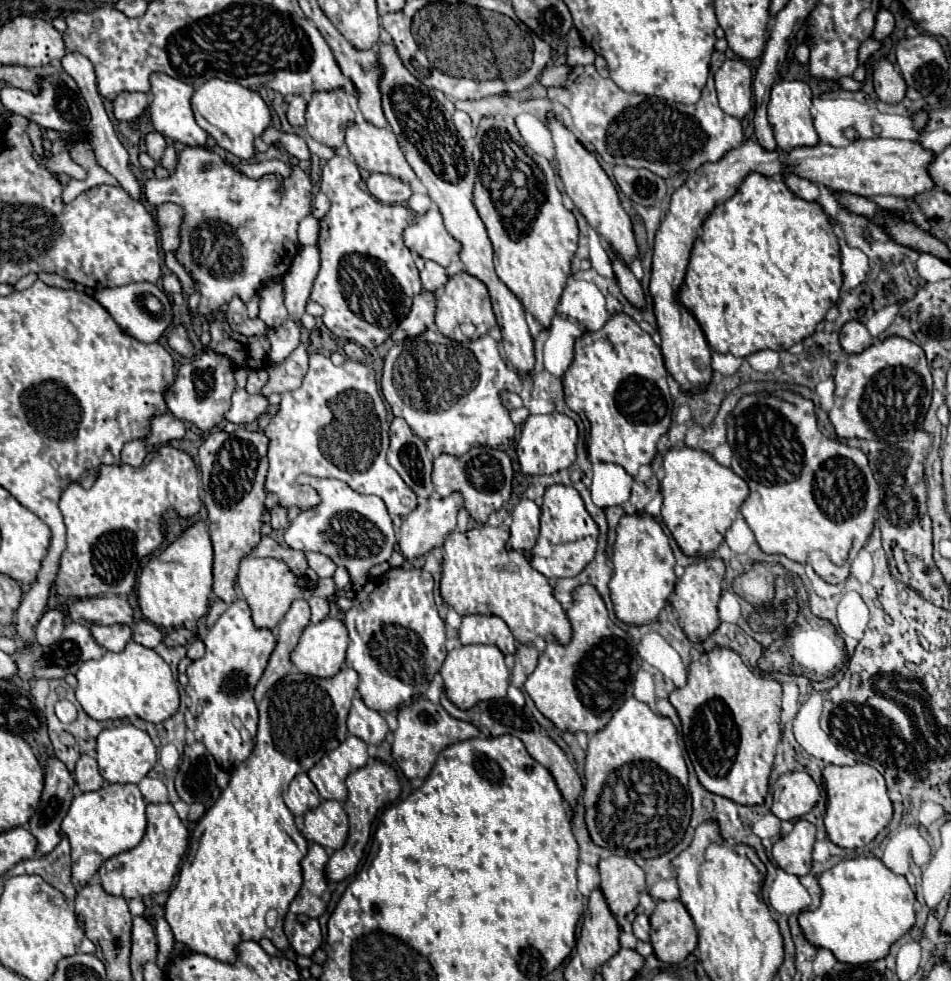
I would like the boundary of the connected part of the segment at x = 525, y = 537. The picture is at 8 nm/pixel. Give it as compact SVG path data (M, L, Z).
M521 498L513 510L511 538L507 542L507 548L529 552L539 536L539 516L541 508L533 500Z

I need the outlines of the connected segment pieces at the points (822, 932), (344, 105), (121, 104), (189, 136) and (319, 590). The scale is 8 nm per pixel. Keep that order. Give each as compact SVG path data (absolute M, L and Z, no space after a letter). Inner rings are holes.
M869 856L869 858L853 858L853 860L843 860L837 866L825 870L819 878L819 886L823 890L821 894L821 906L815 912L801 912L799 914L799 926L813 942L817 948L827 948L833 952L833 956L839 962L845 964L865 964L865 962L875 962L881 960L889 953L889 946L899 940L903 934L911 930L915 924L915 892L907 884L905 876L893 874L879 858Z
M345 90L313 92L307 104L307 132L313 140L339 148L345 144L345 130L353 126L355 112Z
M121 92L115 100L113 100L113 112L117 120L135 120L137 116L141 116L141 112L147 108L149 104L149 96L141 94L141 92Z
M155 72L151 74L151 104L149 104L149 114L151 114L151 122L155 126L157 132L165 134L167 138L173 138L177 142L183 142L187 146L205 146L207 142L207 134L197 126L195 116L191 112L189 106L189 98L193 94L193 88L181 80L175 80L167 74Z
M323 578L323 580L317 580L317 584L311 588L313 596L323 596L323 598L329 598L333 596L337 590L335 590L335 584L331 578Z

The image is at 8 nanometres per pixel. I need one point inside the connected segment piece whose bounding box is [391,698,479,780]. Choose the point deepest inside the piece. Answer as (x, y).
(424, 729)

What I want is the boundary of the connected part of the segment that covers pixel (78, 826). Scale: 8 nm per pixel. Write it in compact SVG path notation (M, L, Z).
M105 784L97 792L75 796L61 824L71 842L71 878L75 886L87 886L107 858L131 850L141 842L147 826L145 808L147 802L135 784Z

